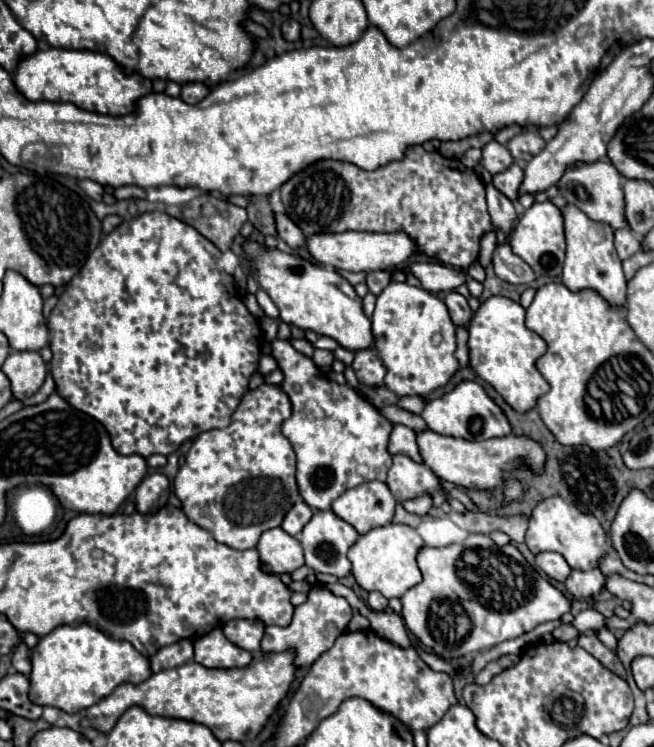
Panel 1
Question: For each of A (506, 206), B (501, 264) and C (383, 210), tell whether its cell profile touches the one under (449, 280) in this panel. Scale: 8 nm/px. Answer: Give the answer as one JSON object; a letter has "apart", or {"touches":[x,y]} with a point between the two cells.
{"A":"apart","B":"apart","C":{"touches":[443,264]}}

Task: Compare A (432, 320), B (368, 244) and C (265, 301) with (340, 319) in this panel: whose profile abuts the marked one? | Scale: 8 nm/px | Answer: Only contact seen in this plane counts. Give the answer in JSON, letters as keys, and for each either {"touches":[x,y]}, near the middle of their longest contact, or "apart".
{"A":{"touches":[372,331]},"B":{"touches":[321,264]},"C":{"touches":[272,301]}}

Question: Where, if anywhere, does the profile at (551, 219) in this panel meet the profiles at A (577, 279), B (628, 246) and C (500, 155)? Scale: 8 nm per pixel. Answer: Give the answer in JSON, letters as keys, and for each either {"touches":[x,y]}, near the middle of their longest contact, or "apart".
{"A":{"touches":[564,241]},"B":"apart","C":"apart"}

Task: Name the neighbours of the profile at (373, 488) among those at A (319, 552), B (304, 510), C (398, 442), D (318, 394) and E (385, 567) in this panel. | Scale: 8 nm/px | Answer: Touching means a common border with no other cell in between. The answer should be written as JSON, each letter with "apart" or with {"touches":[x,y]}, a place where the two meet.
{"A":{"touches":[345,520]},"B":"apart","C":"apart","D":{"touches":[353,488]},"E":{"touches":[374,527]}}

